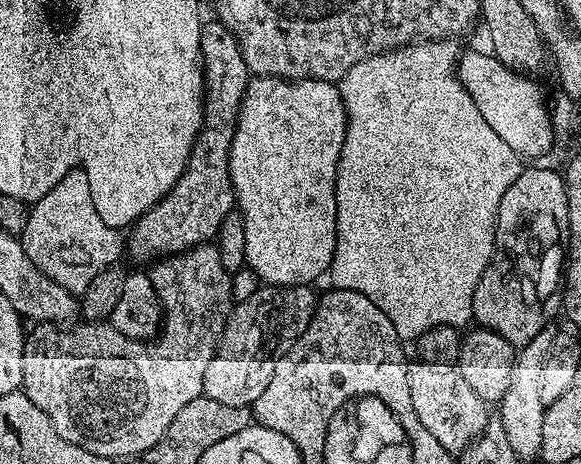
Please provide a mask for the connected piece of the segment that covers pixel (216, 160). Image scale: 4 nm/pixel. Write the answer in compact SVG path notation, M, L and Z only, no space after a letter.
M209 20L201 28L199 61L203 64L203 126L191 149L187 167L171 191L149 208L130 227L125 254L135 262L154 263L194 246L210 243L221 228L221 220L236 209L235 189L229 172L229 152L239 119L239 106L247 91L249 71L239 41L224 22Z

